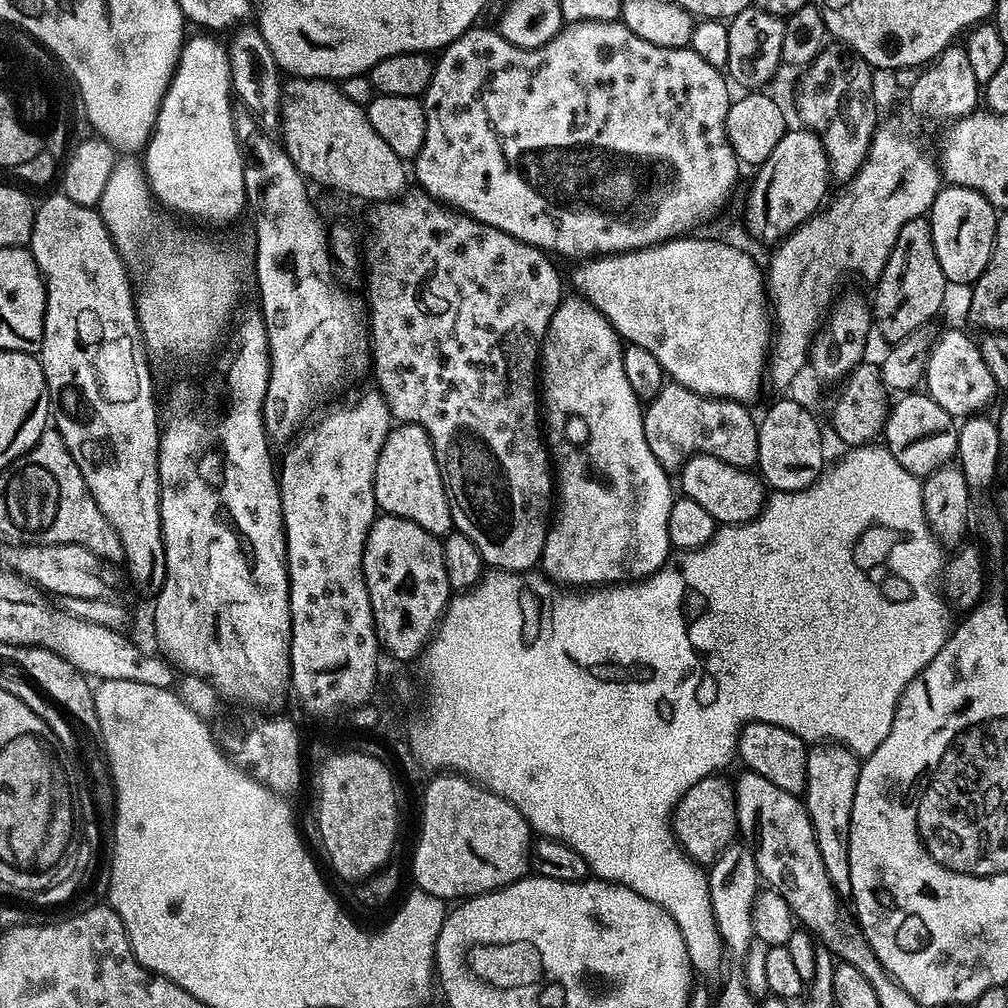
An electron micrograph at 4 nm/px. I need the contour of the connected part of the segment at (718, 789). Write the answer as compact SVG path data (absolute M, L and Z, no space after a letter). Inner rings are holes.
M713 774L702 778L680 800L674 813L674 831L680 847L701 866L708 866L737 839L736 789L733 781Z

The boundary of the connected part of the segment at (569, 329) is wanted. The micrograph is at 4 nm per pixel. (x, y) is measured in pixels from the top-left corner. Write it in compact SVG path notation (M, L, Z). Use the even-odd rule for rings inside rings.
M575 295L561 299L542 345L546 443L558 473L558 511L551 521L544 546L596 546L596 560L600 560L600 546L608 546L602 544L602 540L620 538L620 530L628 530L628 564L636 564L640 576L648 576L669 559L668 523L674 499L672 484L668 481L671 479L646 442L642 401L630 390L630 381L626 378L622 337L591 301L583 295Z

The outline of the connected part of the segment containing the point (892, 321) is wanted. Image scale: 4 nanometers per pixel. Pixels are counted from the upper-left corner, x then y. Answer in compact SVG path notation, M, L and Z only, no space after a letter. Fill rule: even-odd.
M927 219L911 220L902 226L878 280L876 302L884 313L875 317L874 328L877 333L880 331L882 339L888 340L889 345L906 339L911 332L917 332L932 322L928 320L935 321L939 317L942 298L950 285L942 274L942 266L938 266L932 225Z

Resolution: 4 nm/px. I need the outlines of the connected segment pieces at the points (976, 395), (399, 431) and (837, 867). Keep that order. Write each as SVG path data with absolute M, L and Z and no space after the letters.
M948 330L939 337L928 363L926 392L942 408L955 418L972 418L980 412L998 393L998 385L990 366L980 353L980 345L971 340L964 330Z
M401 423L389 431L378 454L372 485L376 506L381 513L413 520L437 538L453 531L448 492L440 477L440 467L432 443L422 426Z
M828 742L821 748L824 748L821 752L812 750L808 753L806 805L829 878L837 889L844 890L848 888L850 878L848 835L861 761L850 747L840 742Z

